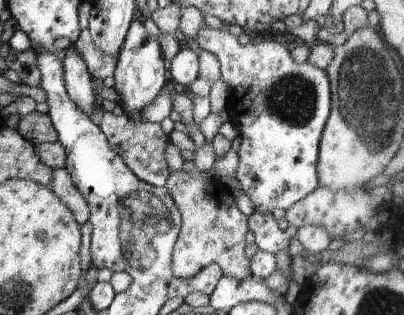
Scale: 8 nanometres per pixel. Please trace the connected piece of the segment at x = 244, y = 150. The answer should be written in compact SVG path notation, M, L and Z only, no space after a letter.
M204 24L198 31L197 41L202 50L213 53L218 58L222 71L220 78L228 85L228 119L240 130L242 139L237 151L239 164L235 178L260 213L272 214L276 208L288 210L320 186L316 163L321 135L331 112L331 85L326 70L309 61L296 63L290 56L291 51L280 39L254 37L249 43L242 45L224 27L212 29Z

